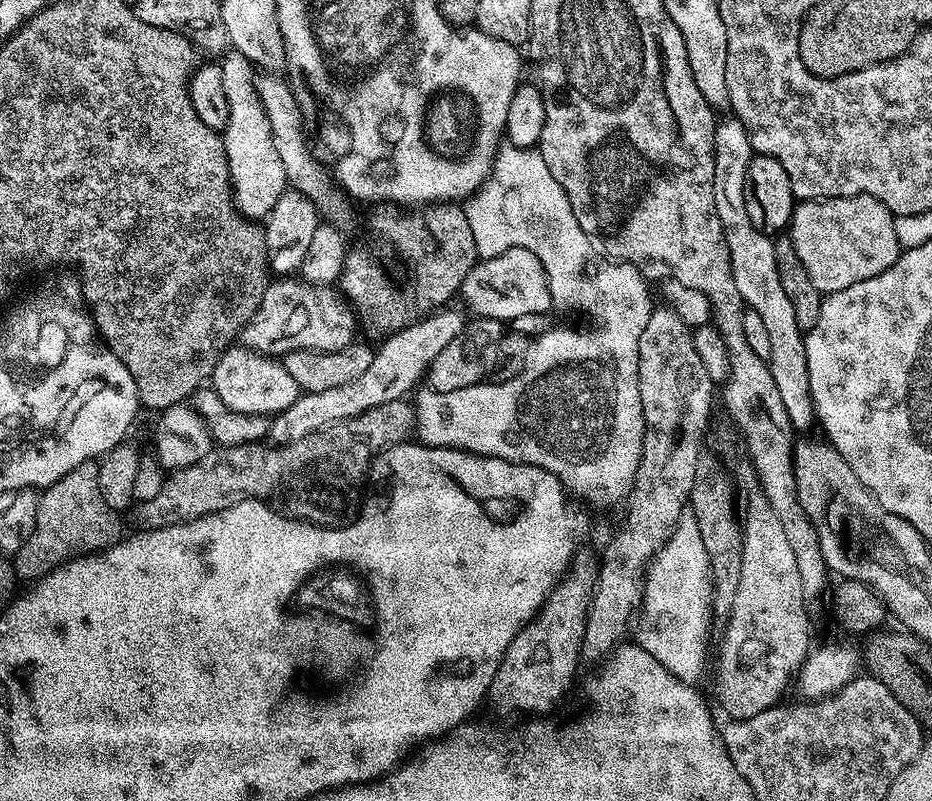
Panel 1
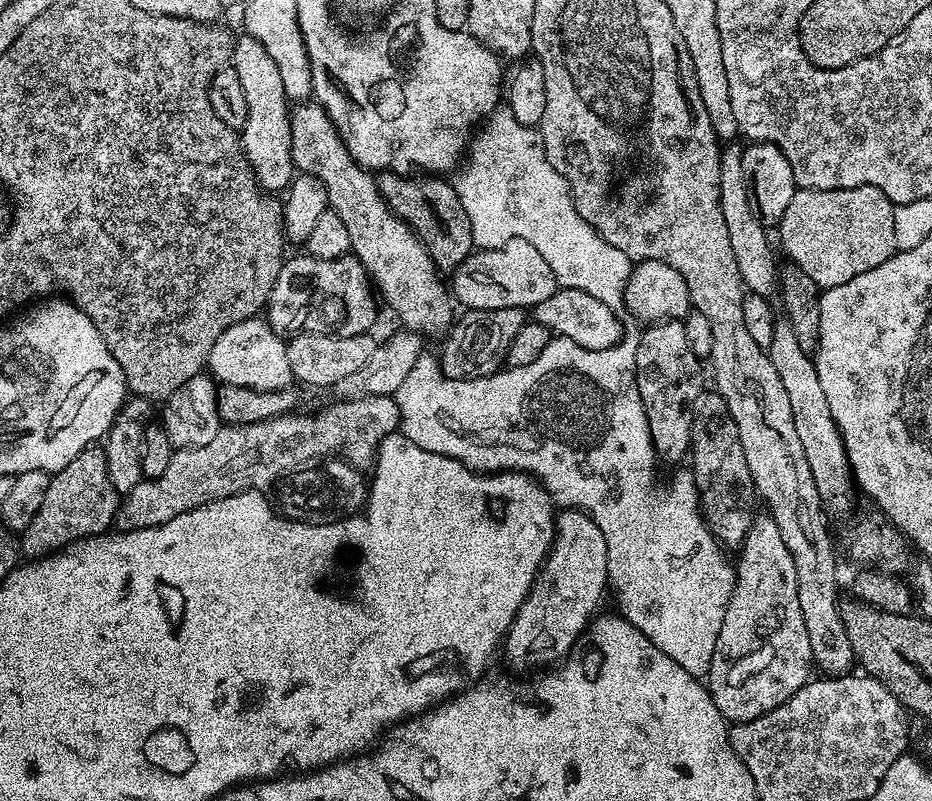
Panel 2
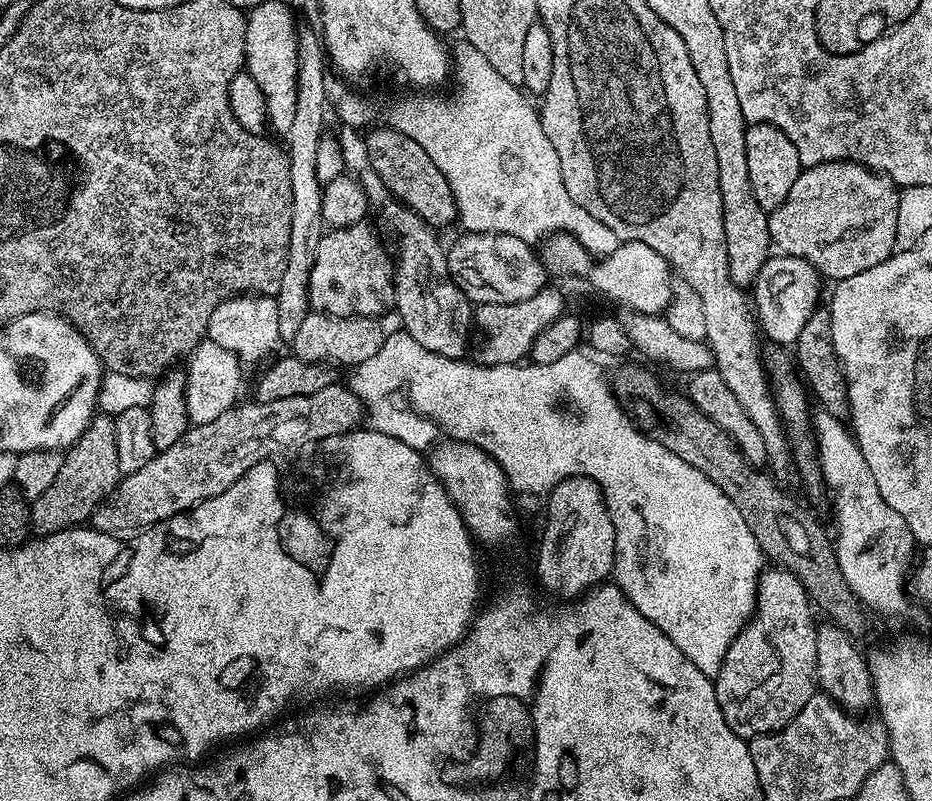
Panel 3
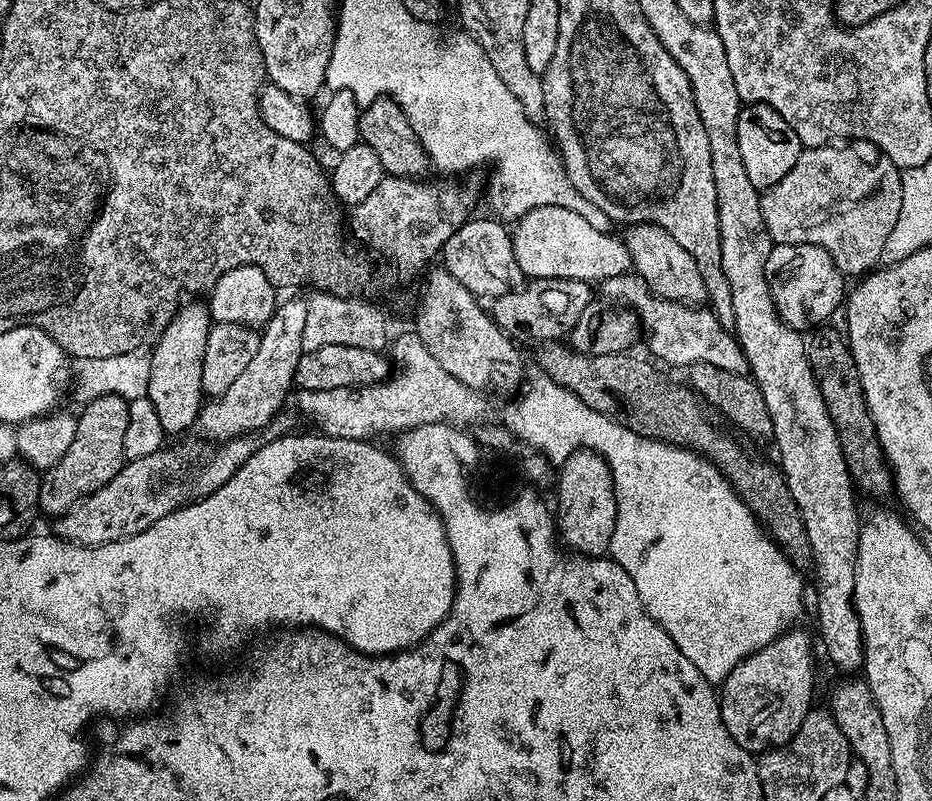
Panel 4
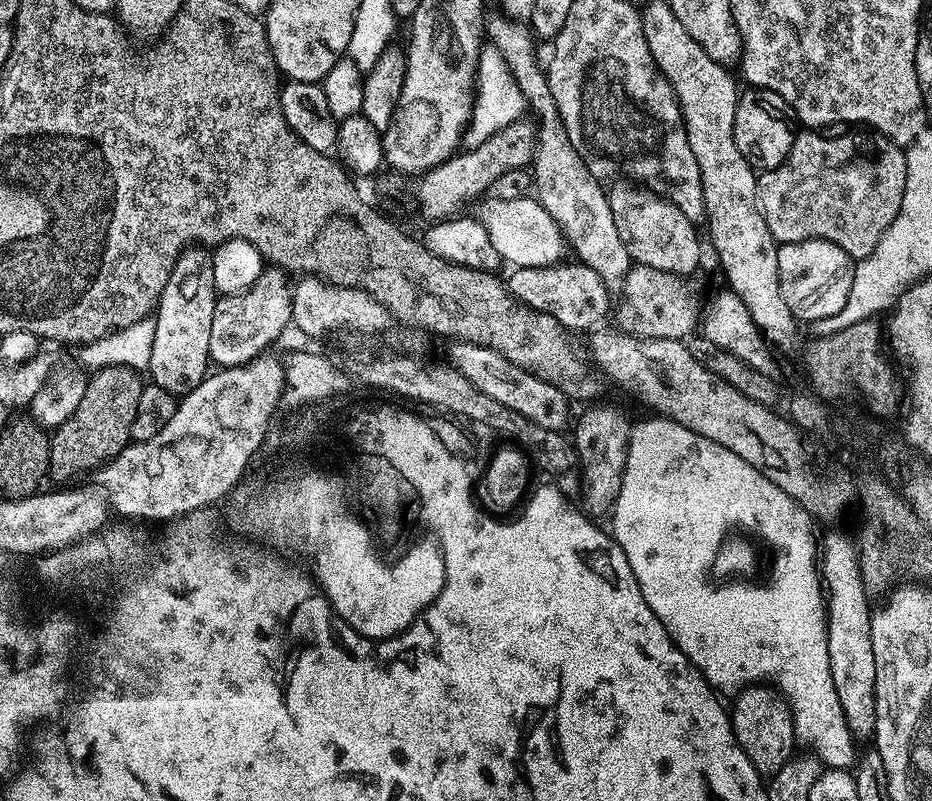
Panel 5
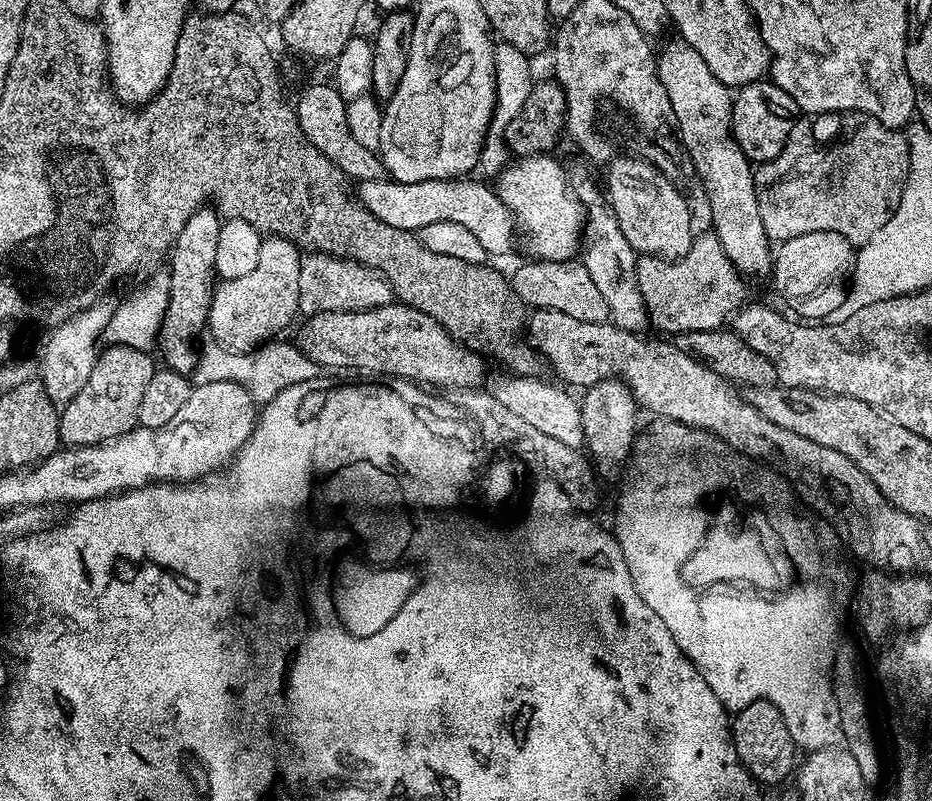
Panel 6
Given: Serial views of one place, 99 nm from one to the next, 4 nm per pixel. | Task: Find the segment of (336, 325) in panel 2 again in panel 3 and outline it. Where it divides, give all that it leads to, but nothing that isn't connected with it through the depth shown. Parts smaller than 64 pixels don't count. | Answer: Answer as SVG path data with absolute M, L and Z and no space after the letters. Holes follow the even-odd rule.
M357 222L345 228L328 230L323 233L316 247L314 262L308 279L308 302L315 311L324 312L327 316L371 316L383 317L387 308L391 309L395 301L395 286L393 284L394 260L382 245L376 244L367 223Z

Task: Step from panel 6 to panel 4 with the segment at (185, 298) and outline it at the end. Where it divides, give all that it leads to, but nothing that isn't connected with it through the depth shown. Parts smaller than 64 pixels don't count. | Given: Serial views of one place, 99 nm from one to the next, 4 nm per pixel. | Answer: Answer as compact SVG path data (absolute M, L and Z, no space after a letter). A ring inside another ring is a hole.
M207 303L184 304L177 307L176 313L172 316L172 321L160 331L160 335L154 341L156 349L150 352L150 382L148 386L147 398L154 402L154 408L158 410L158 418L162 418L162 430L165 434L172 432L182 432L191 424L197 423L202 407L202 362L206 358L206 338L210 334L214 321L212 313L208 311Z

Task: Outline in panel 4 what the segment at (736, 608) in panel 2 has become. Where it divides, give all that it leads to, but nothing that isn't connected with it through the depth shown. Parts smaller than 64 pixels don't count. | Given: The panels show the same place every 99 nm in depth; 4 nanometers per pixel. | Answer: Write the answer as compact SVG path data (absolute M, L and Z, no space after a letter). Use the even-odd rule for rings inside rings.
M789 630L782 633L777 640L767 644L762 650L747 656L730 674L719 689L722 722L730 730L730 738L738 742L746 751L763 754L771 749L780 748L798 734L802 722L813 711L812 687L816 684L816 660L812 657L812 640L804 632Z

